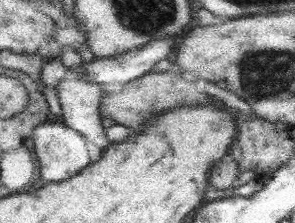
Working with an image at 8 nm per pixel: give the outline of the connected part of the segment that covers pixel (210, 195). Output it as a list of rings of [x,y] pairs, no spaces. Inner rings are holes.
[[[227,155],[213,165],[211,173],[209,173],[209,191],[207,191],[207,199],[204,199],[205,203],[217,201],[217,193],[223,193],[227,189],[233,188],[235,190],[237,186],[237,179],[241,175],[237,160],[233,159],[231,155]]]

